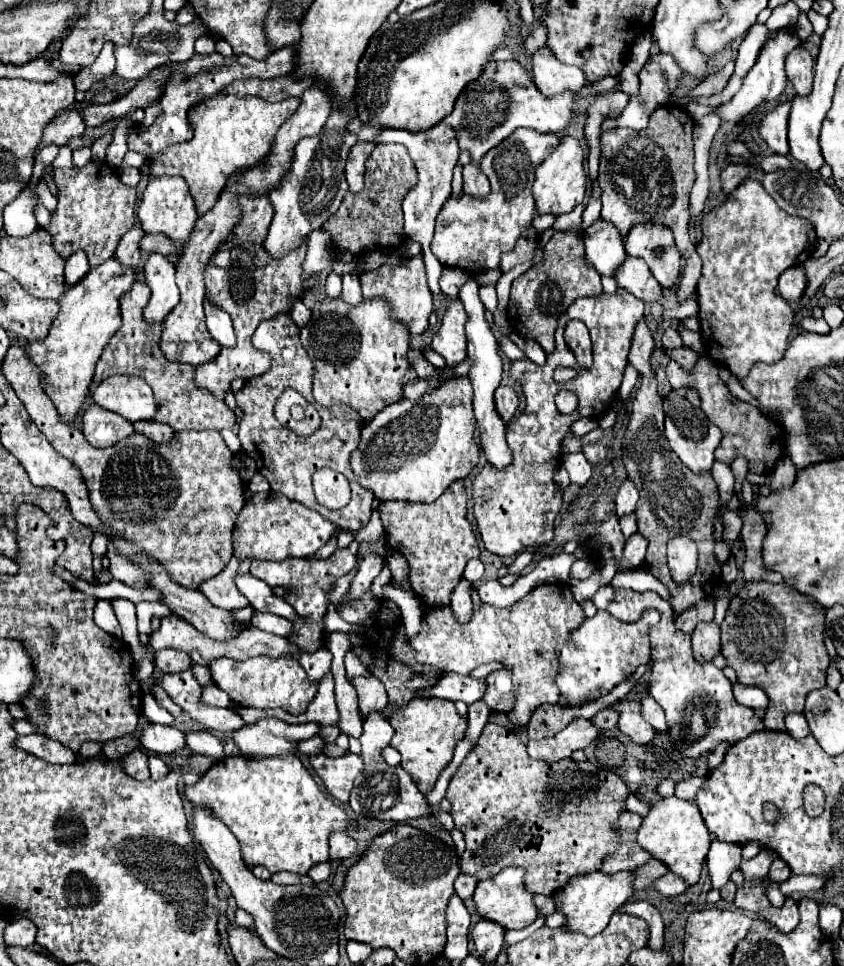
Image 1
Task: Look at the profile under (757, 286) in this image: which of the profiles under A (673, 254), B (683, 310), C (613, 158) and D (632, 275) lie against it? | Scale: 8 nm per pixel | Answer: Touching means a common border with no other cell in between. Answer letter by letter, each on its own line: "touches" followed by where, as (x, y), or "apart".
A: apart
B: touches (697, 302)
C: touches (701, 265)
D: apart

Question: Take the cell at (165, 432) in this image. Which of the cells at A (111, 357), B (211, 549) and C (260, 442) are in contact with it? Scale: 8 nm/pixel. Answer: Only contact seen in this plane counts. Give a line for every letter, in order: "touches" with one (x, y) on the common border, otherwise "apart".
A: touches (166, 424)
B: touches (154, 442)
C: apart

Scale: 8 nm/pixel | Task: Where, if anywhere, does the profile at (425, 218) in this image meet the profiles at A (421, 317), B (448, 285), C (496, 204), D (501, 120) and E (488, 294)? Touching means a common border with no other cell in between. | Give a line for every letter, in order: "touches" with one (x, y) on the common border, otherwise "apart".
A: touches (426, 278)
B: touches (439, 283)
C: touches (433, 233)
D: touches (454, 133)
E: apart

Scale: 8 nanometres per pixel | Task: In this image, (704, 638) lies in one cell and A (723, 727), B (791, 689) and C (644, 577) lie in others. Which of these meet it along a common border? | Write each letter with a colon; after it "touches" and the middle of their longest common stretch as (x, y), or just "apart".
A: touches (693, 655)
B: touches (720, 638)
C: apart

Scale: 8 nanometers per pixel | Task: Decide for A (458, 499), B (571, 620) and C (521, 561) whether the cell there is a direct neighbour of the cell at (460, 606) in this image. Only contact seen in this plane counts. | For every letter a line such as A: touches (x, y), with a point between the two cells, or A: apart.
A: touches (453, 591)
B: touches (455, 615)
C: apart

